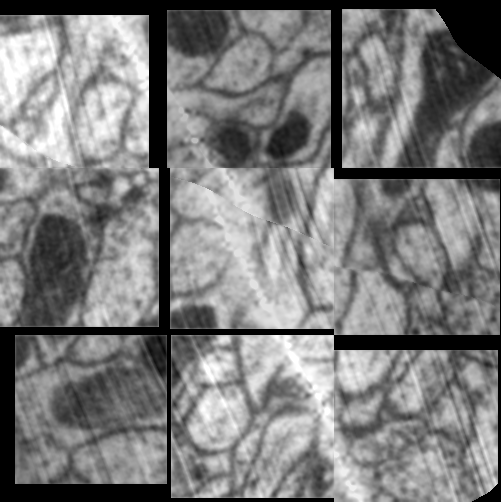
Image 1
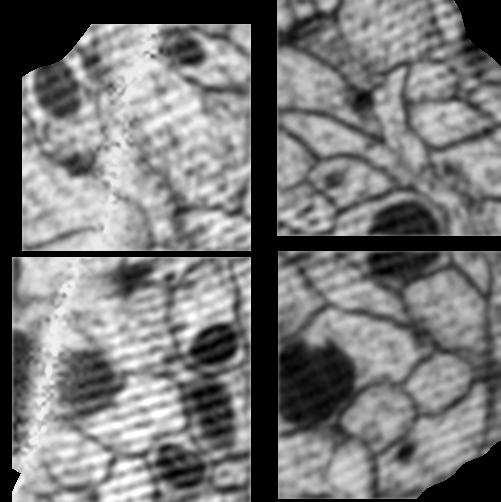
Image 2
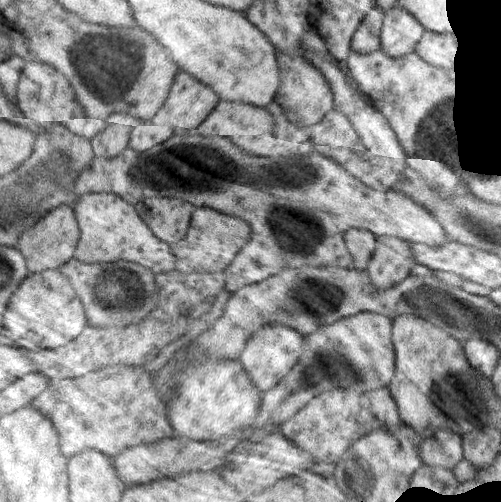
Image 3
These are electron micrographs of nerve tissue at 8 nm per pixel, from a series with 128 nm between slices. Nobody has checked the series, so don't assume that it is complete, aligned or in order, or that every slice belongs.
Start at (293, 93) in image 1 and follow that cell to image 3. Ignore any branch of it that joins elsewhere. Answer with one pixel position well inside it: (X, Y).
(361, 241)

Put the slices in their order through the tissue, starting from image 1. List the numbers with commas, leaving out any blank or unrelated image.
1, 3, 2

